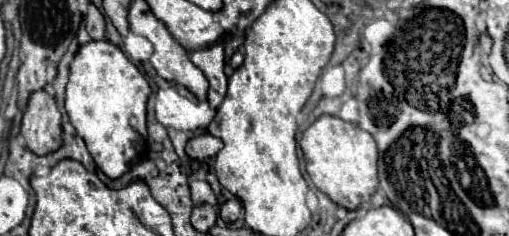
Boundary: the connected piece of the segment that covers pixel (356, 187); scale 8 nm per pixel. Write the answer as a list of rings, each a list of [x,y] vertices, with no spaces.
[[[325,114],[303,132],[301,150],[305,154],[305,168],[313,184],[337,206],[357,210],[365,202],[369,202],[379,188],[377,144],[373,142],[373,136],[369,132],[361,130],[355,124]]]

